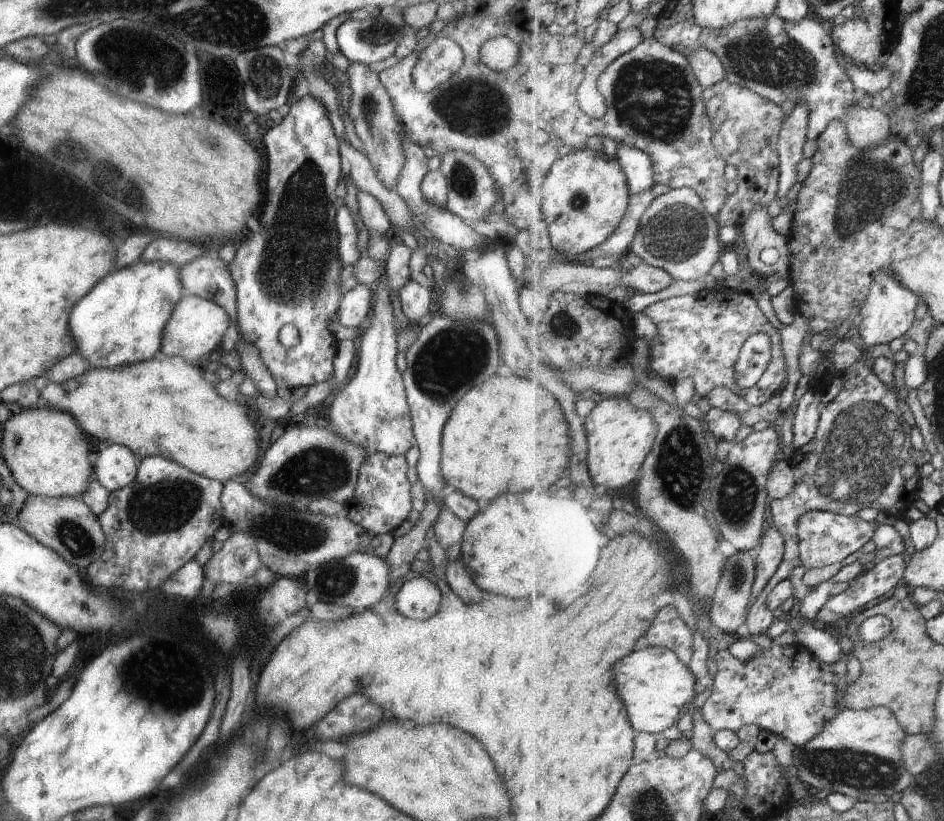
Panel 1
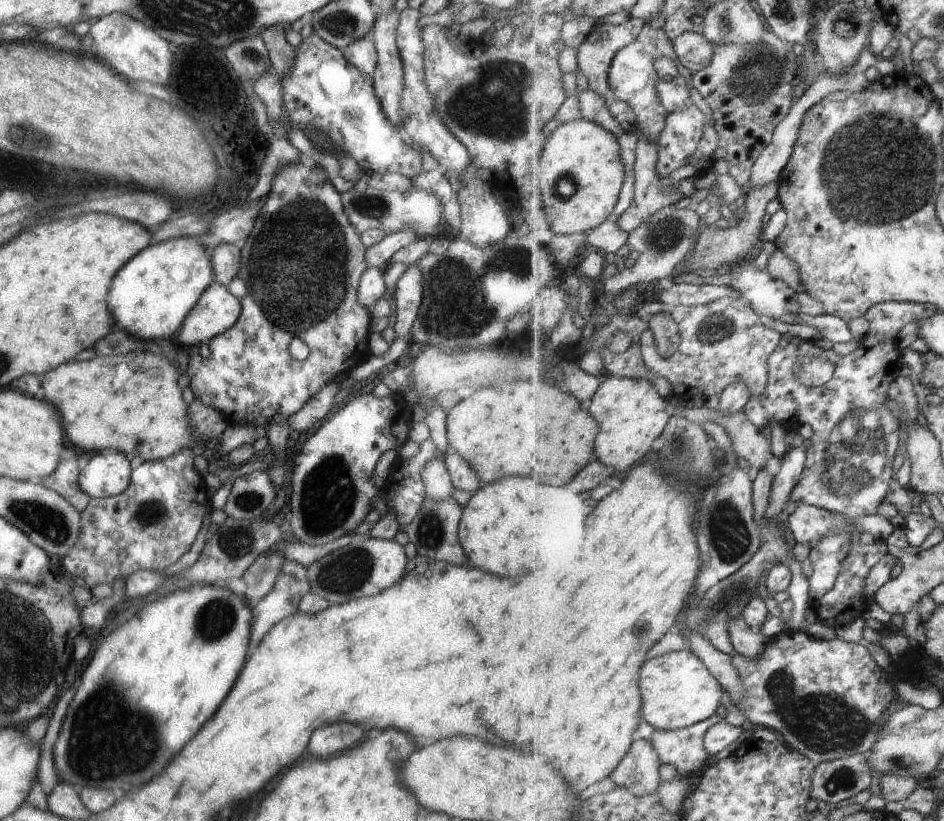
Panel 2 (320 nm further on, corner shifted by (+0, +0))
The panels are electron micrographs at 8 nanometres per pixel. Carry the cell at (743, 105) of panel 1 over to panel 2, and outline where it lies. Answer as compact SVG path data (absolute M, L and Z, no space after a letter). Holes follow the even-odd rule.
M769 43L756 45L738 44L714 44L714 55L712 63L699 72L694 73L694 86L703 95L703 98L712 108L715 119L720 146L726 150L725 161L729 172L737 179L739 186L749 188L752 180L752 168L756 165L761 153L772 144L776 126L788 117L791 104L793 104L793 76L785 78L783 72L787 70L787 62L792 56L783 57L779 60L775 56L776 49Z

